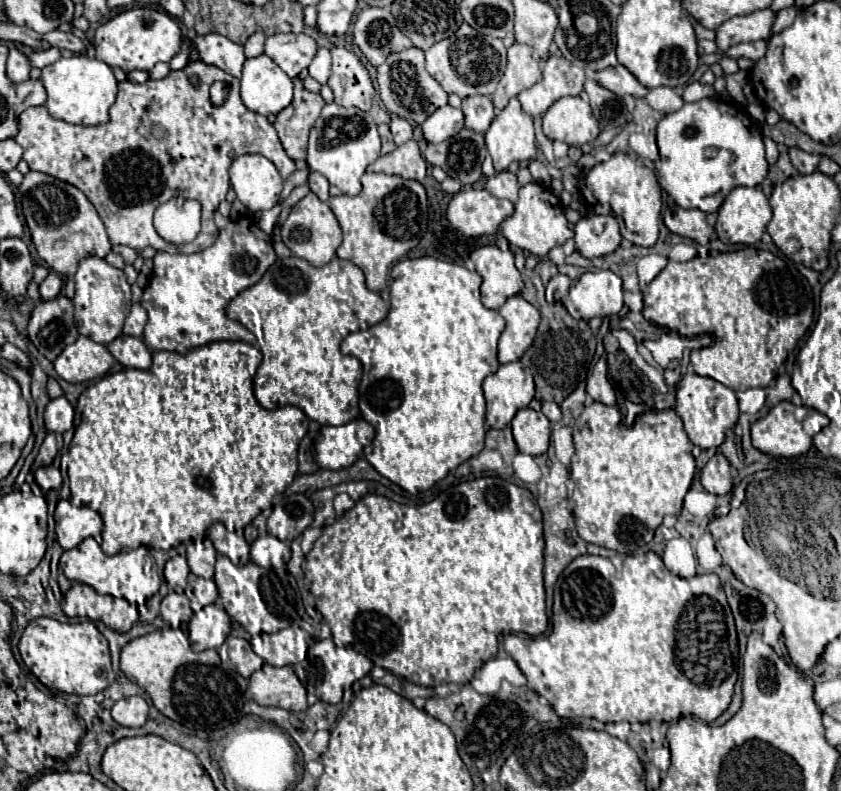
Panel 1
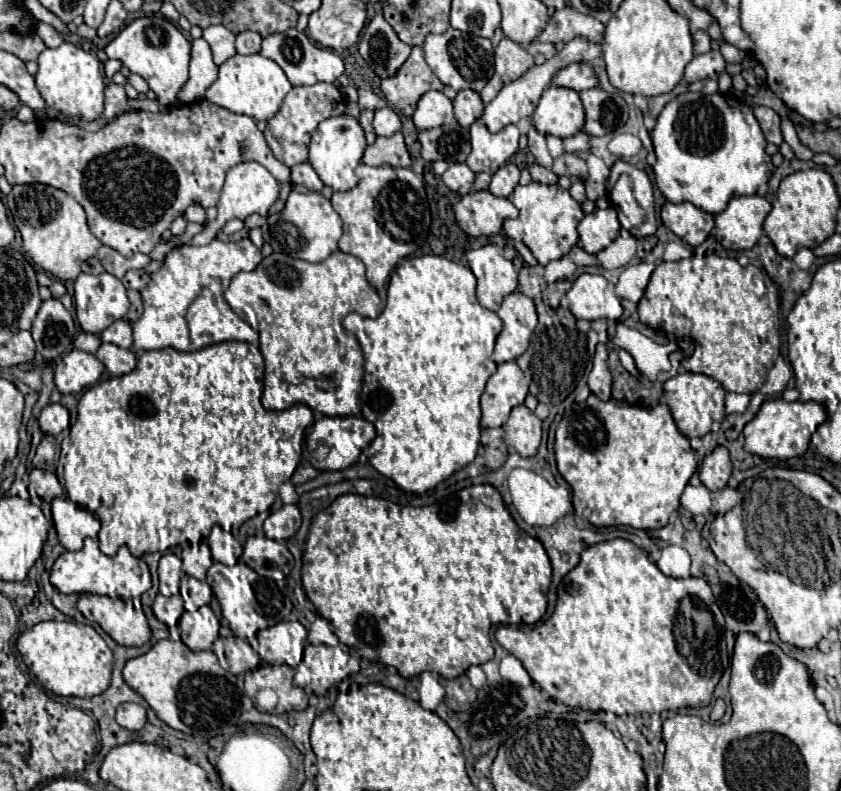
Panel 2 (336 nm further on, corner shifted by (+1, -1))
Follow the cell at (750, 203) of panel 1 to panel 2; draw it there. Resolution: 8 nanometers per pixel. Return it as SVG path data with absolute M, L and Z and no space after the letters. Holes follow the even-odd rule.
M761 195L733 197L725 211L715 215L715 239L733 251L751 249L763 235L763 221L771 203Z

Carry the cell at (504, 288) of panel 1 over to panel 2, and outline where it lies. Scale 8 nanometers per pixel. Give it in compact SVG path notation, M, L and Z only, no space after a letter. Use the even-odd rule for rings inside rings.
M485 245L479 249L467 251L467 255L465 255L473 275L477 277L477 299L483 307L487 307L491 311L497 311L501 301L517 289L517 271L515 271L513 263L507 261L501 253L503 253L503 249L499 245Z

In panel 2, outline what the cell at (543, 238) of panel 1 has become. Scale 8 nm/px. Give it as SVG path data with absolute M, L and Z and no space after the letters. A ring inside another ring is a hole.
M531 181L525 187L517 185L511 201L519 209L519 217L515 221L505 221L503 231L513 241L523 241L541 265L565 257L569 249L577 245L577 225L583 219L583 211L567 189L563 189L561 185L543 185Z

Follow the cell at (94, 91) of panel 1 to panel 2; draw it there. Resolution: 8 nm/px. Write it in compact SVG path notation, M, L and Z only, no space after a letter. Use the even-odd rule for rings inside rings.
M63 41L55 49L45 49L39 55L35 85L49 109L57 109L57 113L65 113L65 117L85 117L85 121L101 119L101 109L105 109L107 79L103 73L103 63L97 55L87 53L69 41Z

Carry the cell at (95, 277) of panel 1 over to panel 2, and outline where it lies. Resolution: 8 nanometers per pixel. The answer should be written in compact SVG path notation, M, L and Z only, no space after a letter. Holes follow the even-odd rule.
M81 273L75 281L73 301L75 301L75 315L77 315L81 329L85 333L91 333L97 337L103 333L103 329L107 329L117 319L125 317L129 311L129 299L127 299L127 291L125 291L123 283L109 273L101 273L101 275Z

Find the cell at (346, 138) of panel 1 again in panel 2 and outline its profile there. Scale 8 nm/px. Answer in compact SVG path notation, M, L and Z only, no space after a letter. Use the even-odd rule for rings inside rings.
M339 115L339 117L331 117L319 123L319 127L315 129L311 143L309 143L309 163L313 165L313 169L317 171L319 179L329 185L333 191L349 191L357 185L357 175L353 173L355 167L359 165L363 151L367 147L365 141L365 133L359 125L359 121L351 115Z

